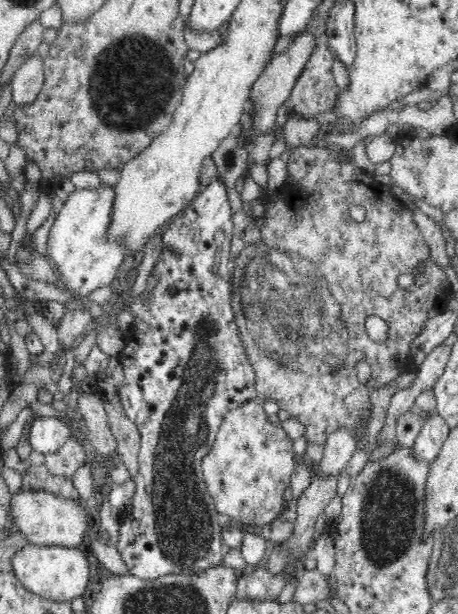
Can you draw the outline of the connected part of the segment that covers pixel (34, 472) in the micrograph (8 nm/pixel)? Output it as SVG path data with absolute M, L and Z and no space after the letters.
M44 464L28 467L26 474L22 476L22 489L49 491L67 499L80 499L72 478L54 475Z

